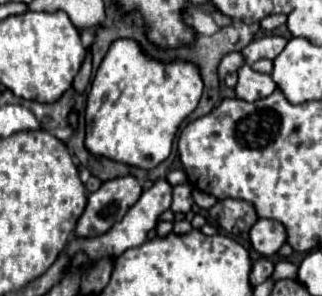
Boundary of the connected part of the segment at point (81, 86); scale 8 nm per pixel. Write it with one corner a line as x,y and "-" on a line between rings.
87,50
86,57
80,68
80,71
74,78
72,87
76,89
77,94
82,94
91,81
92,74
92,56

